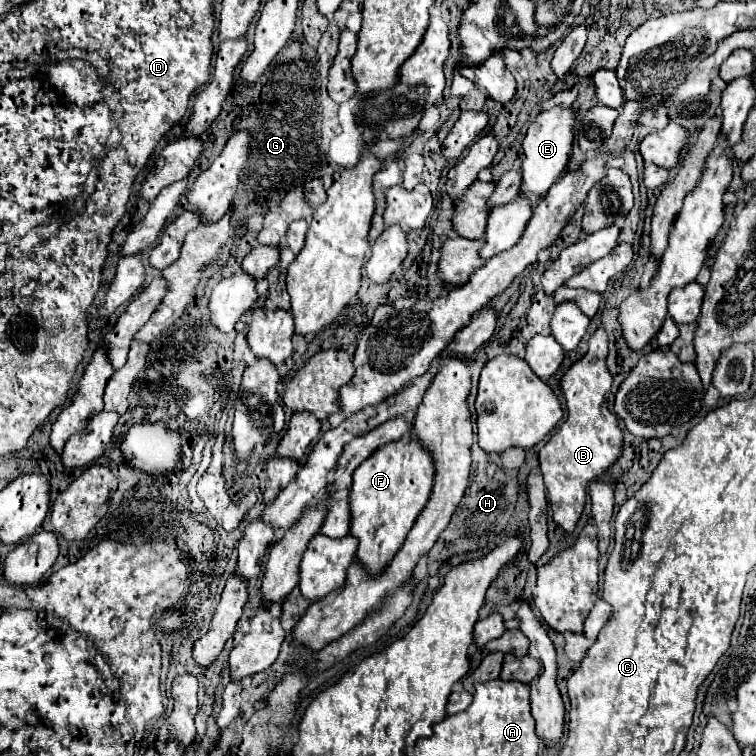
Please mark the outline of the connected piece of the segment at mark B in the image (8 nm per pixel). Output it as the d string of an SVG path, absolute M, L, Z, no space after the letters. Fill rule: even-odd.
M598 328L588 340L586 360L584 361L584 356L576 360L560 380L560 390L566 398L568 416L560 424L558 432L548 438L548 444L540 448L538 454L540 470L544 474L544 484L552 504L554 522L558 522L566 532L574 530L584 510L584 494L588 484L598 480L598 476L620 458L624 446L616 416L608 410L608 406L604 406L612 386L612 374L606 366L606 354L608 336L604 328Z

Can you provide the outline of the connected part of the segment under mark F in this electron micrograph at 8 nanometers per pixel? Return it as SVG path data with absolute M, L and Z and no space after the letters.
M418 440L390 442L378 448L362 466L354 472L350 486L350 536L358 538L356 560L372 574L378 574L390 558L402 548L410 526L414 526L426 498L434 484L434 462L430 454L418 444Z

